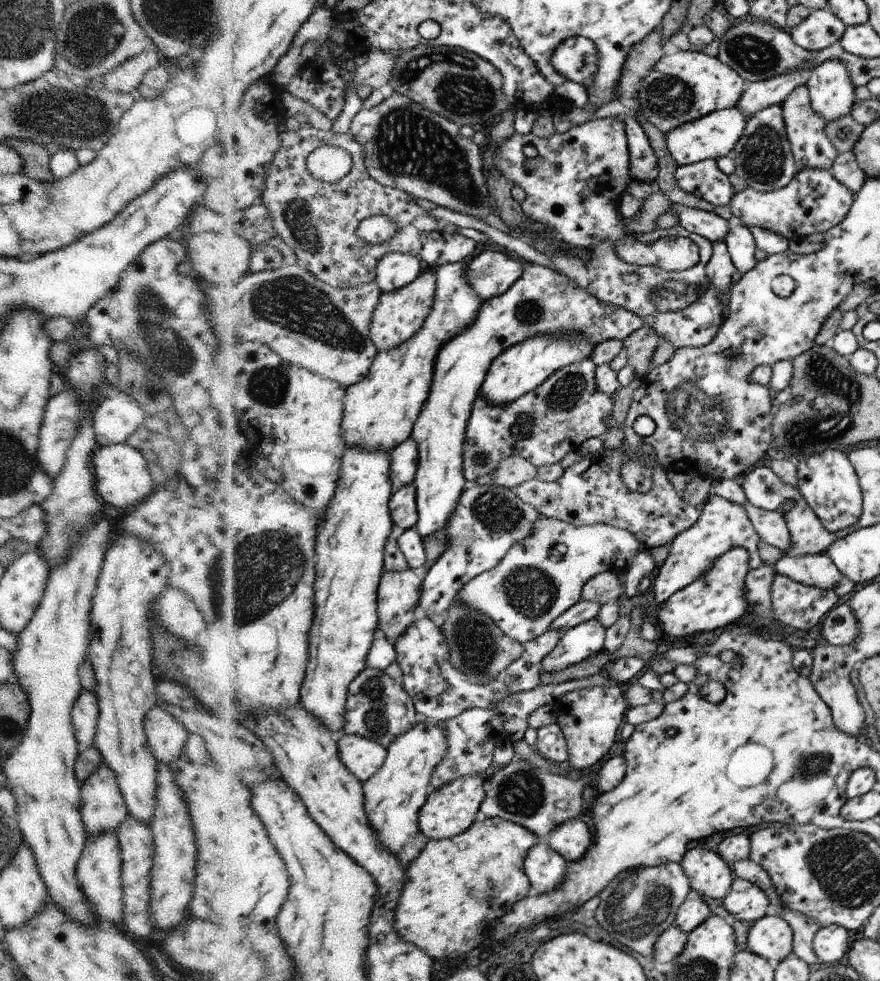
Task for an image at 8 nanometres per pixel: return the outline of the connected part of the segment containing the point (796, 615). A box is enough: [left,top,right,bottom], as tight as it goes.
[772,574,840,630]

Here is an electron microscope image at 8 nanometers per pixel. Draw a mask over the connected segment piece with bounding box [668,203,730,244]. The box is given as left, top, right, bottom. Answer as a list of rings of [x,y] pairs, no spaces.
[[[671,204],[668,207],[672,214],[678,216],[678,225],[690,233],[706,238],[710,243],[726,242],[730,224],[720,218],[716,212],[696,208],[688,208]]]

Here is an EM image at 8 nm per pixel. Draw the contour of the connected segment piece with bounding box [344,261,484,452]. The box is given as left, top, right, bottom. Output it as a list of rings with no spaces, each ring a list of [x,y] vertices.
[[[470,261],[468,264],[465,262],[450,262],[435,270],[439,280],[438,296],[436,296],[434,310],[432,310],[430,318],[426,320],[426,324],[422,326],[422,330],[398,348],[379,350],[368,378],[364,378],[362,382],[347,388],[344,436],[346,436],[348,448],[356,446],[364,452],[383,452],[384,450],[390,452],[390,450],[394,451],[398,448],[400,444],[407,442],[415,434],[420,416],[427,406],[428,398],[430,398],[432,388],[435,385],[436,364],[438,364],[440,358],[440,350],[443,350],[444,344],[448,344],[452,338],[456,338],[458,334],[464,334],[466,330],[470,330],[472,324],[477,322],[480,309],[483,308],[484,300],[480,300],[480,294],[476,294],[474,286],[468,282],[470,280],[468,278],[470,263]]]

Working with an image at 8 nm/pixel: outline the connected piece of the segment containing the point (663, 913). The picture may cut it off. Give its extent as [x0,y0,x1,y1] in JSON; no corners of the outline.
[596,863,692,955]

